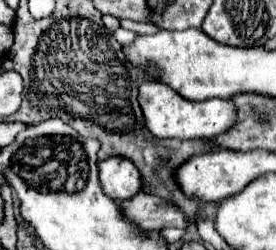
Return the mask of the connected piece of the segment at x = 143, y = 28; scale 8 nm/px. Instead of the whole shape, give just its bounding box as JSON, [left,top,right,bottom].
[120,21,160,35]

